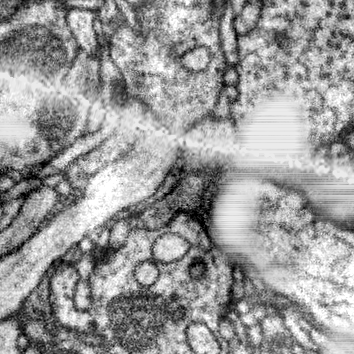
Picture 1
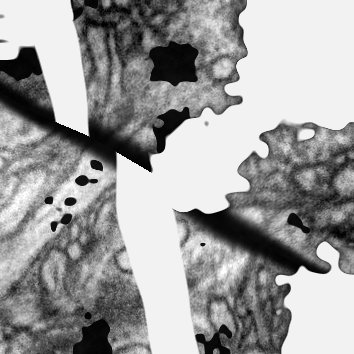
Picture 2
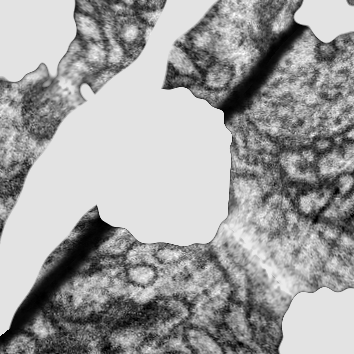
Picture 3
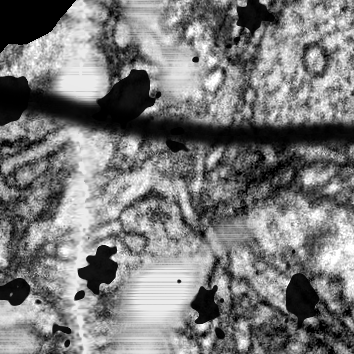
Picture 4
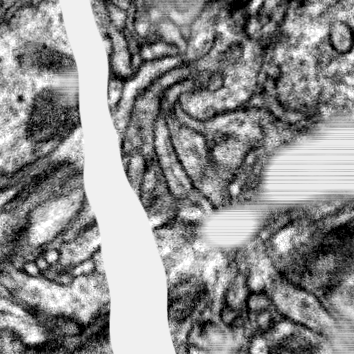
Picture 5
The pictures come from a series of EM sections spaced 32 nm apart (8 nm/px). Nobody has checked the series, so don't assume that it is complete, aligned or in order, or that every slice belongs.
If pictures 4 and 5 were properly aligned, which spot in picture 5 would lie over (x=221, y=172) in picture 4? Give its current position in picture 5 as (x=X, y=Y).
(x=247, y=195)

